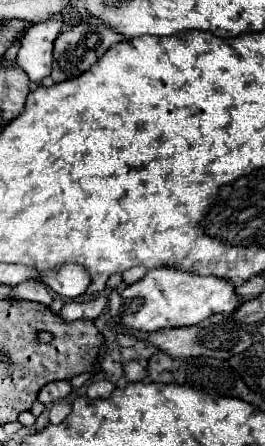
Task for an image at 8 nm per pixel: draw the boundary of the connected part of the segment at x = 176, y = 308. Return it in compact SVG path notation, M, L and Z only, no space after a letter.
M178 266L150 270L142 280L122 292L122 324L132 330L154 332L160 328L194 326L212 314L230 314L240 306L234 284L216 276L198 276Z

